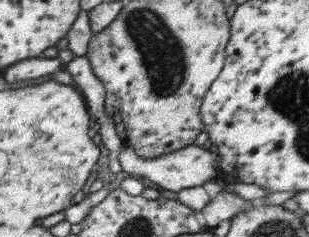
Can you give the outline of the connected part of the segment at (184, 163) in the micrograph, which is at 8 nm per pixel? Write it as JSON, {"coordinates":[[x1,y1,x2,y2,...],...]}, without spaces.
{"coordinates":[[123,143,117,158,123,172,129,174,130,177,141,178,149,185,160,186,160,188,172,190,172,192,178,192,184,188,194,188,194,186,203,186,212,178,218,177,220,168,219,154,210,153,208,149,197,145,188,145,156,158,143,159,131,144]]}

